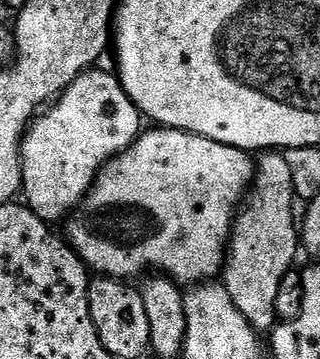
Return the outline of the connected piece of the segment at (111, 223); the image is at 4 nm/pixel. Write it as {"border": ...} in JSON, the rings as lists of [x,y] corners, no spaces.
{"border":[[[164,127],[149,128],[123,152],[101,166],[83,201],[85,218],[78,229],[67,233],[67,240],[86,266],[97,275],[133,279],[129,277],[140,278],[156,271],[185,287],[214,280],[225,264],[234,216],[253,183],[254,158],[249,158],[252,156],[246,150],[215,143],[198,133]]]}

